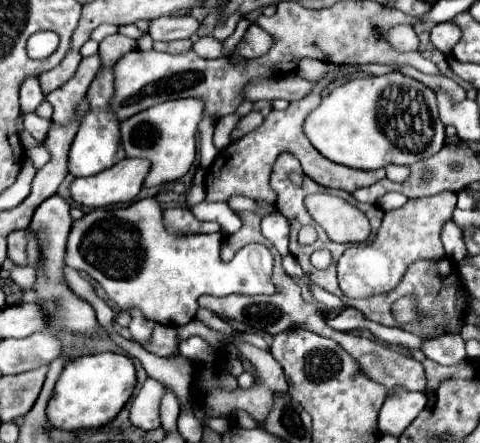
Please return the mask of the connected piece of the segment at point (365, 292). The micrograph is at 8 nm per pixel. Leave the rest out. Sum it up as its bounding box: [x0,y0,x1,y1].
[337,192,457,298]

